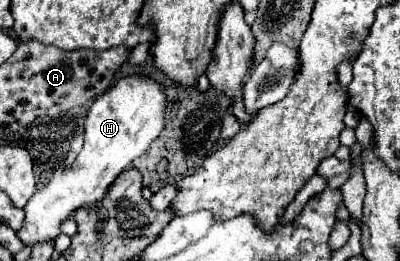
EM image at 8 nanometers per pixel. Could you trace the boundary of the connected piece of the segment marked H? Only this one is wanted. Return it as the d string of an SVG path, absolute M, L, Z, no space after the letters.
M128 76L118 80L114 88L106 94L98 96L86 116L86 136L84 148L76 156L69 169L56 170L48 184L34 192L34 196L24 206L26 218L22 228L16 232L22 244L38 244L56 240L60 232L60 224L74 216L74 212L86 204L100 202L106 196L110 184L118 178L122 170L126 170L134 158L144 154L152 140L164 128L164 108L166 96L164 88L142 76Z

